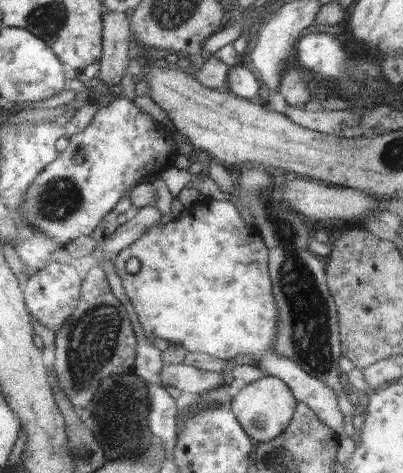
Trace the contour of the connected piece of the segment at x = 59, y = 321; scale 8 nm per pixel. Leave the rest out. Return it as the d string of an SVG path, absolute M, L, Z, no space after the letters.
M52 262L25 282L26 304L34 318L50 330L58 330L78 306L81 297L80 276L72 265Z

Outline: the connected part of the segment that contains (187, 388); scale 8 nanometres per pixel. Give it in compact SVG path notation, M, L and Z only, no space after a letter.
M185 363L164 365L159 372L162 386L174 386L182 393L200 396L203 392L218 386L227 377L215 371L197 369Z

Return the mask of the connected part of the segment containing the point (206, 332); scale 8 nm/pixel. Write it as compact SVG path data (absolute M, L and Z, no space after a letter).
M205 197L204 200L196 203L191 208L185 210L181 217L170 221L167 225L159 228L158 225L153 226L149 231L146 231L138 240L135 240L130 246L123 248L115 257L115 267L118 274L121 276L122 284L136 314L138 320L143 326L144 334L151 340L150 336L156 336L162 340L167 340L168 343L176 343L184 346L189 352L204 352L216 358L224 360L231 360L238 358L238 356L250 355L255 358L257 362L255 367L260 369L266 376L278 377L288 388L292 391L294 398L298 403L304 403L314 414L327 426L330 427L336 434L342 435L344 433L344 417L339 407L339 392L324 381L312 376L309 372L303 371L297 364L294 364L290 359L278 356L273 351L273 344L276 340L277 324L278 324L278 307L274 300L272 292L271 280L269 279L269 266L268 266L268 251L266 245L263 243L261 233L250 224L246 224L238 210L236 209L235 202L228 199L224 200L213 199L212 197Z

